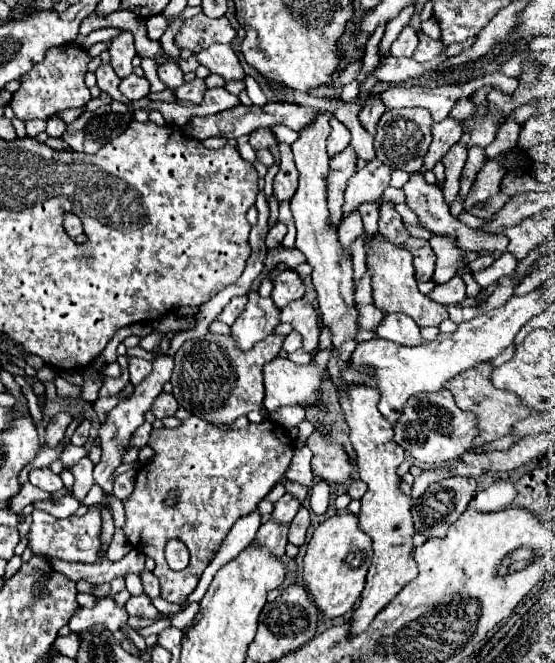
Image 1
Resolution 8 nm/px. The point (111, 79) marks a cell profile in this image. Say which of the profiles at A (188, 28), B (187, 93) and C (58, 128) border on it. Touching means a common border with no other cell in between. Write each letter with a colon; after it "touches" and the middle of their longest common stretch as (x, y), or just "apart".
A: apart
B: apart
C: apart

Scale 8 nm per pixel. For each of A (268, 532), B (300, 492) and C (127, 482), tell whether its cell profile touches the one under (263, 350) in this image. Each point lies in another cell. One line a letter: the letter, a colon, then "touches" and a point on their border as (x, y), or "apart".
A: apart
B: apart
C: apart

